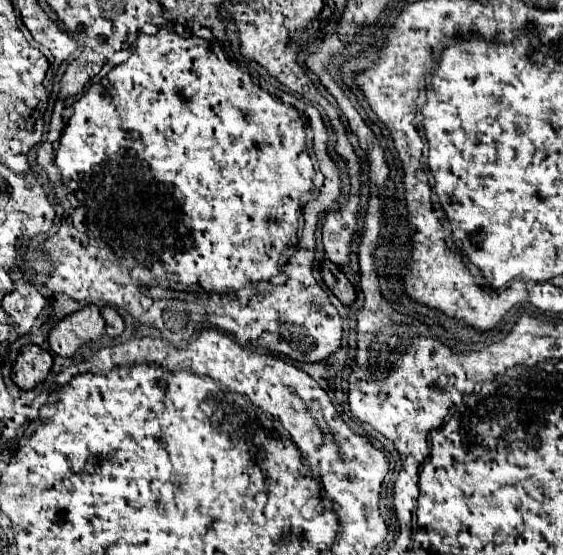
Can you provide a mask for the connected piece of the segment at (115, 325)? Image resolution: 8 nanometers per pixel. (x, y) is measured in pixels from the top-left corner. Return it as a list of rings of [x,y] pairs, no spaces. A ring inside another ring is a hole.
[[[104,307],[104,309],[102,309],[102,317],[104,317],[104,321],[106,321],[106,333],[108,333],[110,337],[122,335],[122,331],[124,331],[124,321],[122,321],[120,313],[118,313],[114,307]]]

